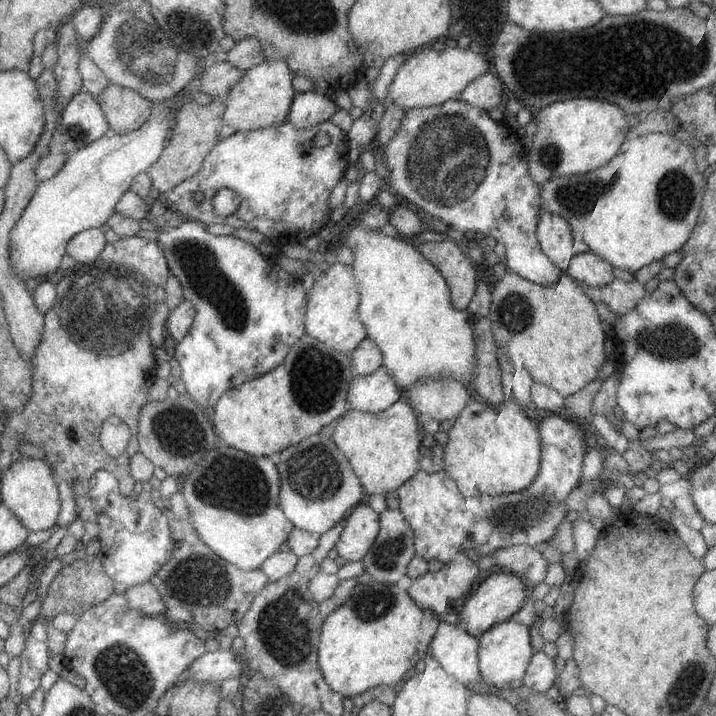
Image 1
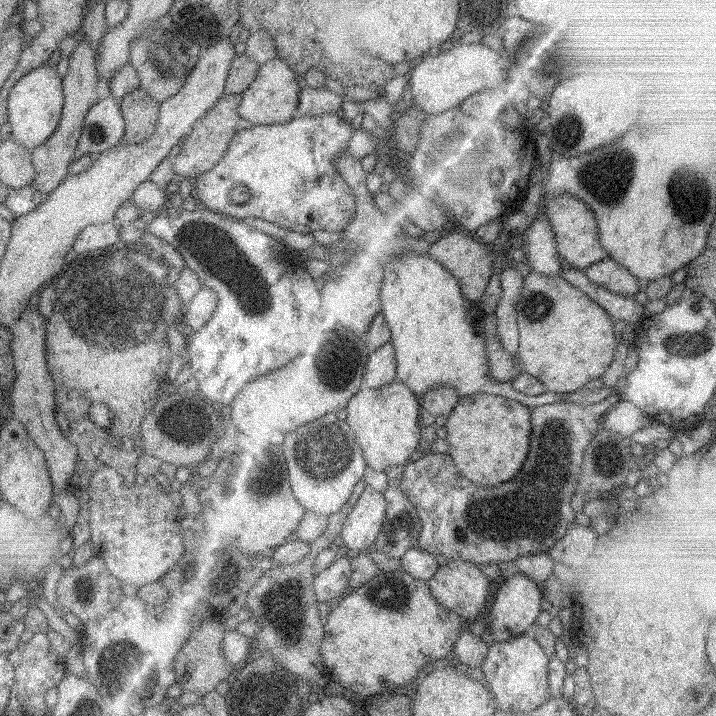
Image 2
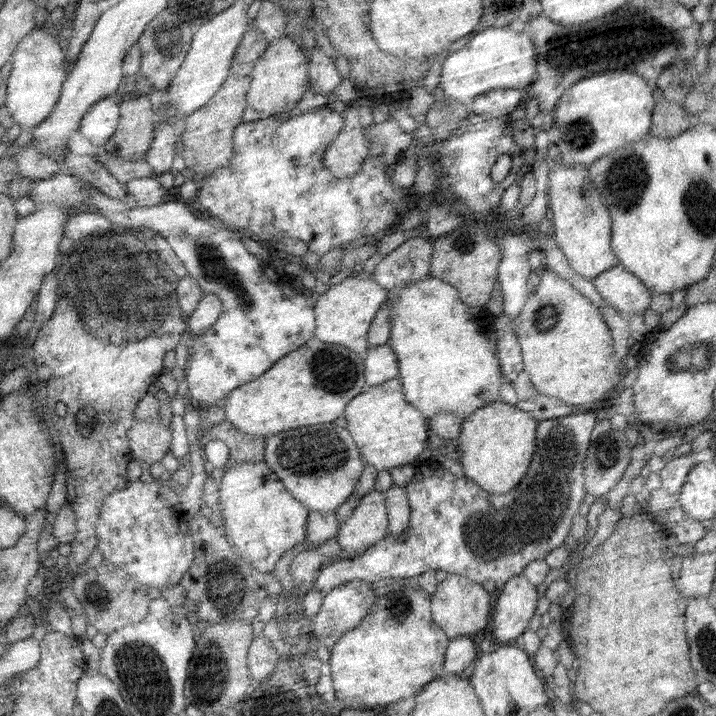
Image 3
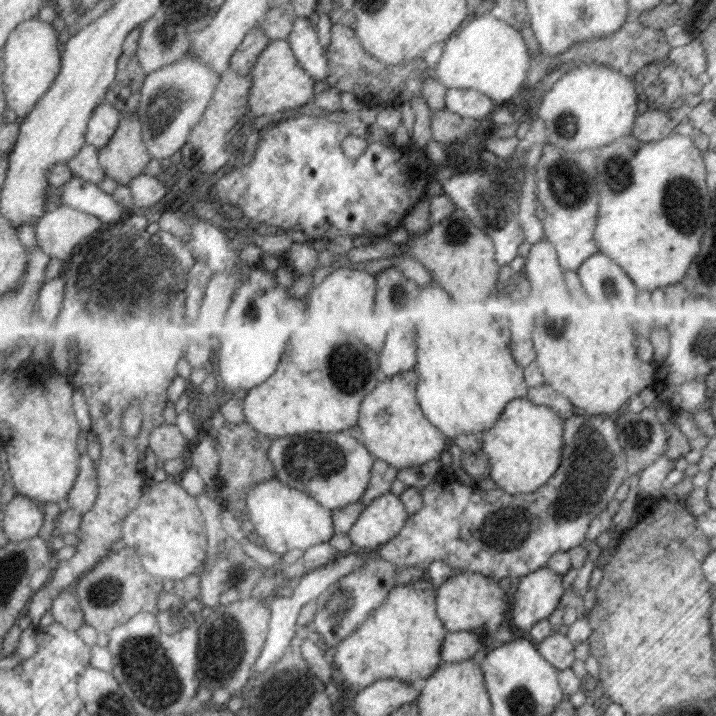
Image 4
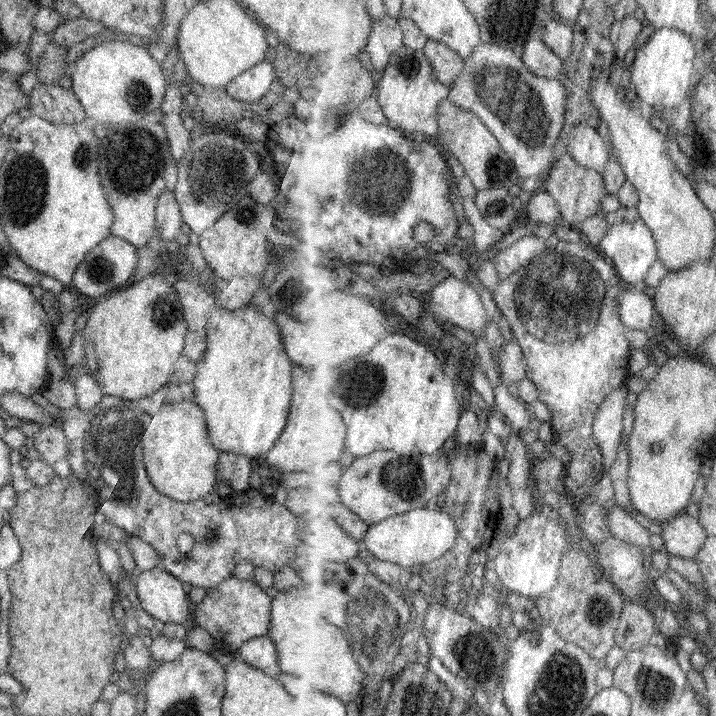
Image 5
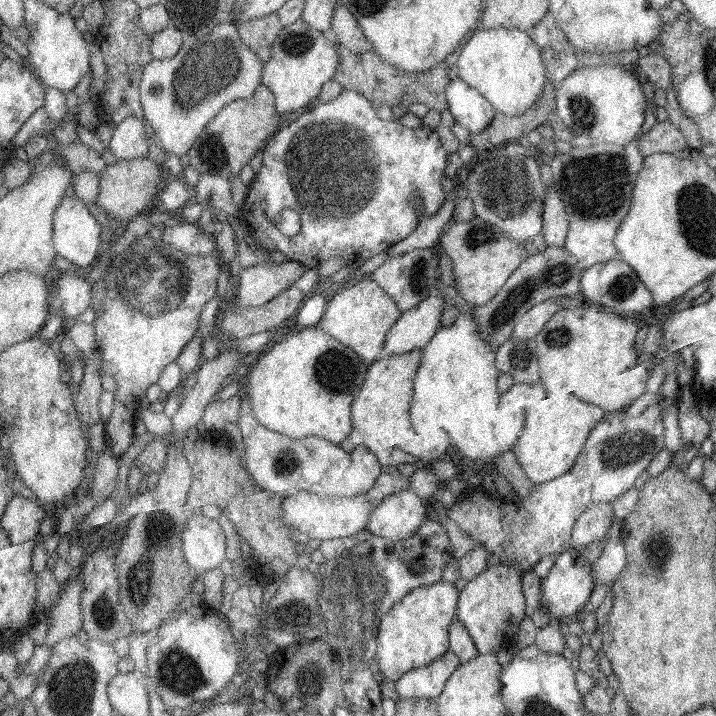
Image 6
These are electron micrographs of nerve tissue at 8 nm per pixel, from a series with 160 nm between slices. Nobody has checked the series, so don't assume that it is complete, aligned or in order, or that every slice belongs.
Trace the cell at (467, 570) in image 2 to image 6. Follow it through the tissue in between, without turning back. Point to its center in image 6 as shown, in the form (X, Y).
(490, 607)

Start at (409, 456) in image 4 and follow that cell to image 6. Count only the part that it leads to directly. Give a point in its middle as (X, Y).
(381, 409)

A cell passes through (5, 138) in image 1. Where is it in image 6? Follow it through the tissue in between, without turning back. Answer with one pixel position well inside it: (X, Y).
(59, 51)

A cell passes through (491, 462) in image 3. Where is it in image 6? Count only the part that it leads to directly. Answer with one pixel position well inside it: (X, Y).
(557, 426)

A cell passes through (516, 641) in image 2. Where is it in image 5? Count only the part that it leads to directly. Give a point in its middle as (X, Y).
(184, 697)

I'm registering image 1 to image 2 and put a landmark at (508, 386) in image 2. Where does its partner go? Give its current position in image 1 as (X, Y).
(519, 385)

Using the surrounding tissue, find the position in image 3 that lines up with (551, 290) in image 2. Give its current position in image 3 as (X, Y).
(554, 298)

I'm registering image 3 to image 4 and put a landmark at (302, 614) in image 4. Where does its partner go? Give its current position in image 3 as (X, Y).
(298, 628)

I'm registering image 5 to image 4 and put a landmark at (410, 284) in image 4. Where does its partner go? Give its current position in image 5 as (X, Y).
(293, 290)

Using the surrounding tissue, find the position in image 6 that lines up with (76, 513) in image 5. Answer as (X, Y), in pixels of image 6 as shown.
(649, 519)

